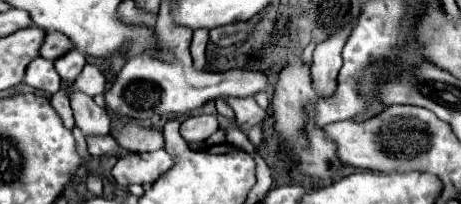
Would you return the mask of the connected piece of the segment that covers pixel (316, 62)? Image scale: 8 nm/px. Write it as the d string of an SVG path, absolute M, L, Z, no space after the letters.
M343 29L343 33L335 33L327 41L319 43L313 51L311 63L311 81L319 95L319 99L327 99L337 89L337 75L341 69L341 49L349 37L351 29Z

